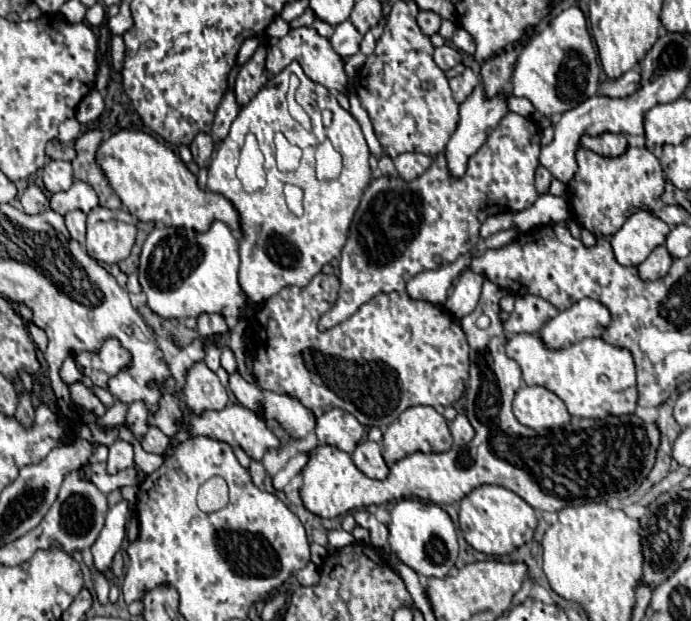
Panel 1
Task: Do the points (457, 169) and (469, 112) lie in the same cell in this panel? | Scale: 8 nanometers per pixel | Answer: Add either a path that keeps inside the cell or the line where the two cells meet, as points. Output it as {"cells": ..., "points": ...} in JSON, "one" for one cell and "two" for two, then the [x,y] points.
{"cells":"one","points":[[456,163]]}

